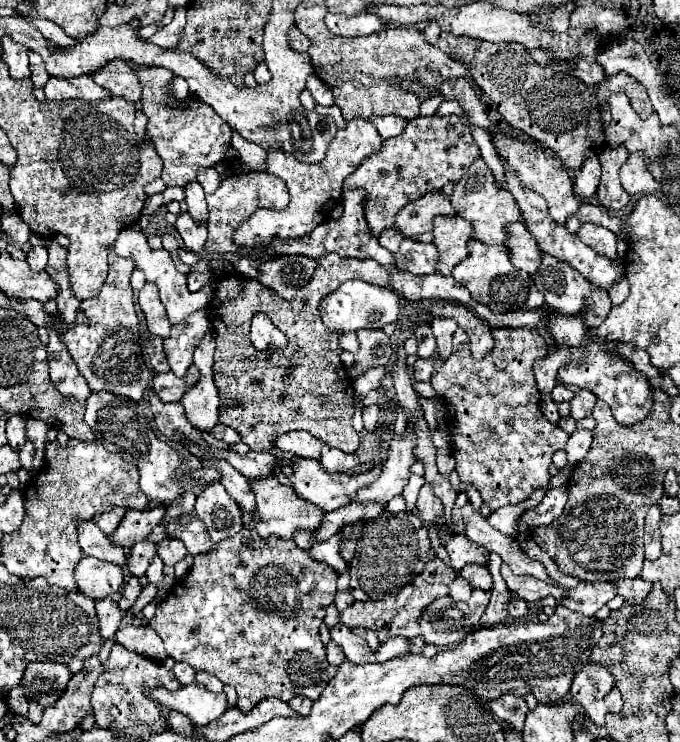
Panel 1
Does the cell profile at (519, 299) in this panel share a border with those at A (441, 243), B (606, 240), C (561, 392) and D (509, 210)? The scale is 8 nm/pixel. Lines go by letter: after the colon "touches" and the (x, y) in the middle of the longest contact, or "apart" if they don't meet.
A: touches (464, 259)
B: apart
C: apart
D: touches (487, 243)

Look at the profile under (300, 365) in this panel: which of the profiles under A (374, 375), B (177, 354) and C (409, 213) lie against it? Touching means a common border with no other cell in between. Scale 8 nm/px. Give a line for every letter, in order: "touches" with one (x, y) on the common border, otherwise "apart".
A: touches (353, 388)
B: touches (208, 317)
C: apart

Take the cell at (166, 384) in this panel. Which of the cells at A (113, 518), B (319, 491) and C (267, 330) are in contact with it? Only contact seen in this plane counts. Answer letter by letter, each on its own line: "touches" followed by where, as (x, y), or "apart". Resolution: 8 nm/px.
A: apart
B: apart
C: apart

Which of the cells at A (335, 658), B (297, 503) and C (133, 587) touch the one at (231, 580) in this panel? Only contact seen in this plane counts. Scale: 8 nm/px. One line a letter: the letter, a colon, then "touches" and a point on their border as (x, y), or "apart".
A: touches (327, 659)
B: touches (268, 537)
C: apart

